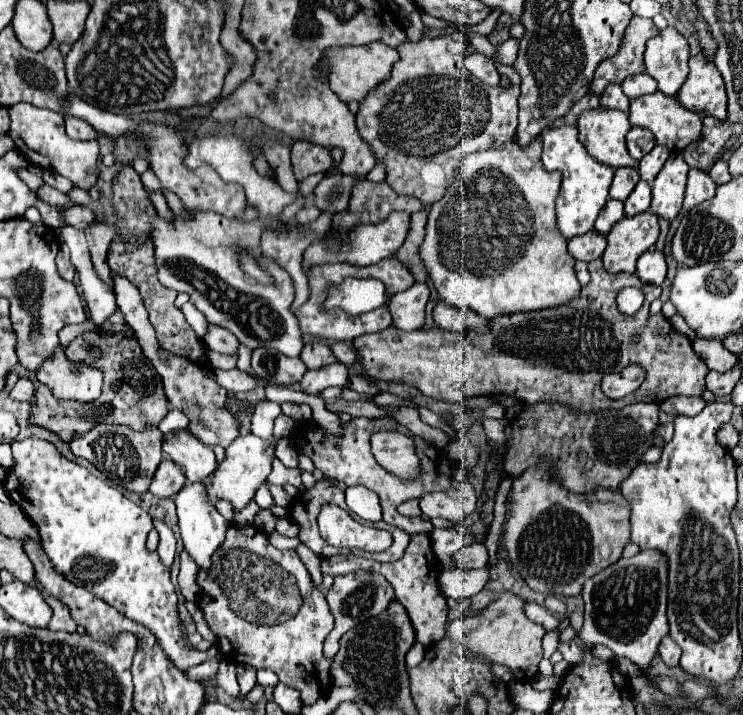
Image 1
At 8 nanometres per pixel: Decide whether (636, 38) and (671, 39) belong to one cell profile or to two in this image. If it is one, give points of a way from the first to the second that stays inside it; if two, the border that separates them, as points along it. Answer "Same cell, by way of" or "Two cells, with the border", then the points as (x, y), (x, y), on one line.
Two cells, with the border (645, 72), (644, 51), (646, 48), (646, 43), (650, 39), (656, 37), (656, 35), (658, 35), (658, 33), (661, 31)

